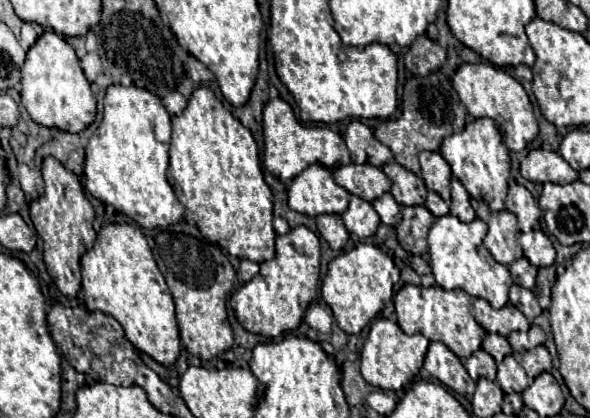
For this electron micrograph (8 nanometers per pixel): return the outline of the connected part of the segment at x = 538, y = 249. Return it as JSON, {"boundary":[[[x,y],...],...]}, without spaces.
{"boundary":[[[532,231],[532,233],[522,233],[518,237],[518,245],[524,251],[524,257],[534,265],[534,267],[550,267],[554,263],[556,251],[550,243],[550,239],[542,231]]]}

